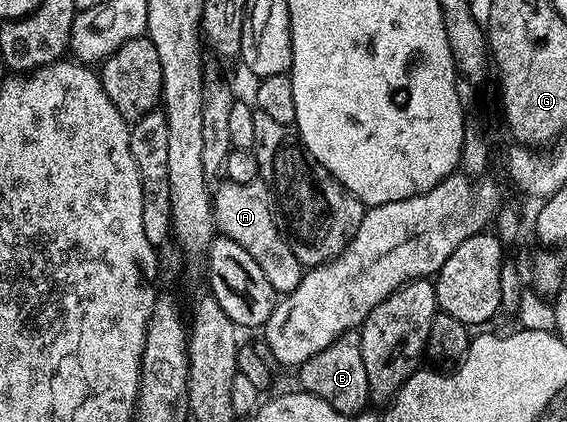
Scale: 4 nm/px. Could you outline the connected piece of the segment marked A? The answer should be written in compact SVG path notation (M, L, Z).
M261 179L249 183L233 183L224 180L223 186L213 193L213 216L216 230L222 236L233 239L233 243L241 243L249 255L253 255L257 267L265 271L265 279L273 283L276 294L292 293L301 283L305 267L293 255L292 242L279 228L276 210L273 208L271 189Z

